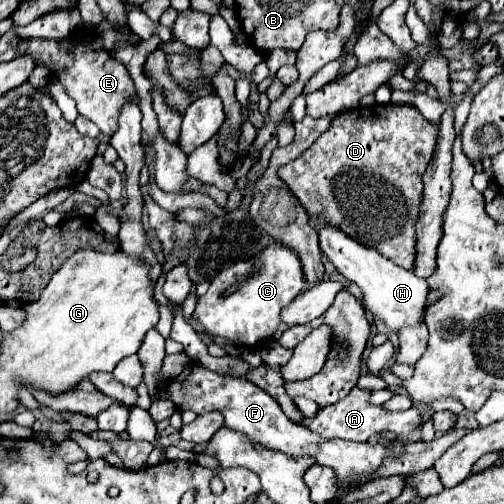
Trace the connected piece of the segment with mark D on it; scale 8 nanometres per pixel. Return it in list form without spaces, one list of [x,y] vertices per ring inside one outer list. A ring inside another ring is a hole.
[[[373,104],[373,106],[359,106],[347,112],[341,112],[339,116],[335,116],[331,120],[331,126],[295,160],[287,162],[285,166],[279,168],[279,178],[289,186],[289,190],[293,190],[293,194],[299,198],[299,202],[305,206],[305,212],[309,214],[309,218],[317,218],[317,214],[321,214],[321,218],[325,218],[325,222],[329,222],[329,226],[337,226],[337,230],[345,230],[345,234],[349,234],[355,242],[361,242],[363,246],[375,248],[379,254],[383,254],[385,258],[393,260],[395,264],[399,264],[405,270],[413,270],[413,260],[415,260],[415,234],[413,234],[413,222],[417,222],[417,210],[421,208],[421,178],[427,170],[429,158],[433,158],[433,150],[437,146],[437,134],[439,134],[439,124],[431,124],[429,120],[425,120],[421,116],[421,112],[413,106],[407,104]]]

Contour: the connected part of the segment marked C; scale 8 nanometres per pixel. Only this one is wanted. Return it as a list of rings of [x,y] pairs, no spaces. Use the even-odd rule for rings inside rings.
[[[273,244],[251,260],[235,262],[219,272],[209,290],[199,298],[195,318],[211,332],[241,346],[255,346],[267,340],[279,328],[279,312],[305,286],[301,262],[295,250]]]

